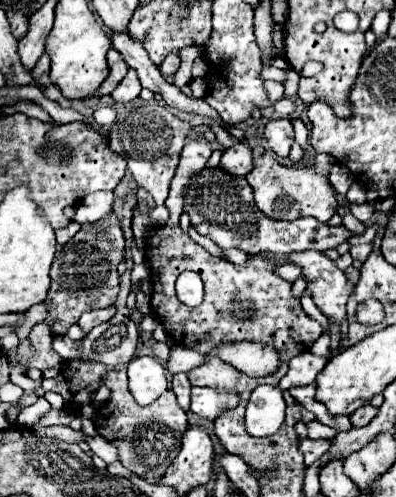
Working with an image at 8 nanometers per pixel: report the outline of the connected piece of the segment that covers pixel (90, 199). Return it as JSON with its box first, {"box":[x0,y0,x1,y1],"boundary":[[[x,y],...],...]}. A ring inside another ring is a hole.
{"box":[72,190,114,224],"boundary":[[[104,190],[84,196],[84,200],[80,202],[72,222],[88,224],[88,222],[96,222],[96,220],[104,218],[112,210],[112,200],[114,200],[114,194],[112,192],[104,192]]]}

